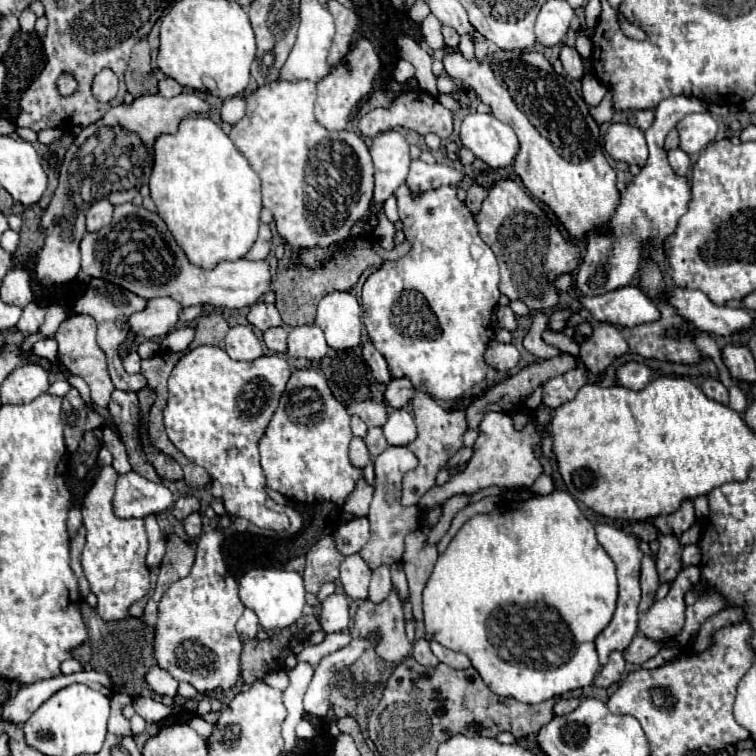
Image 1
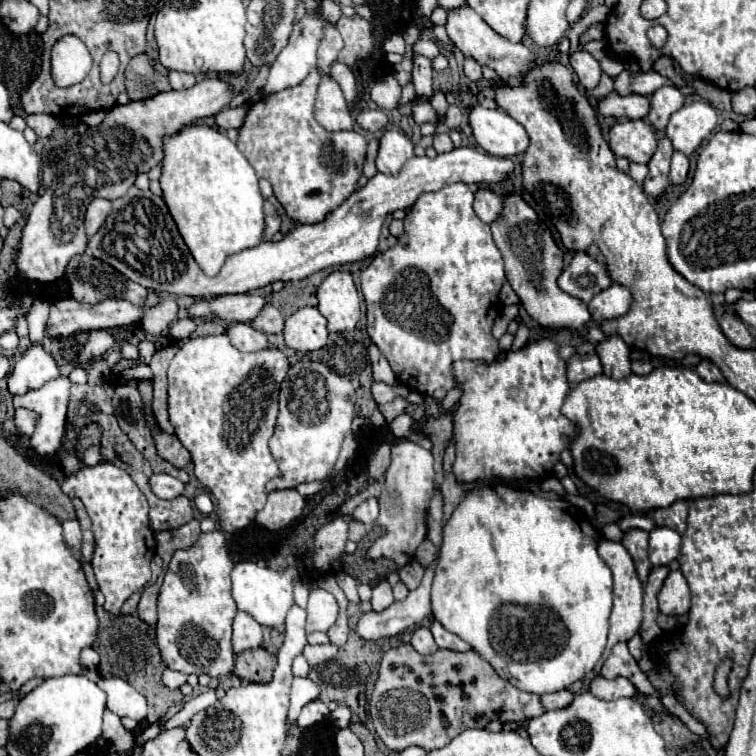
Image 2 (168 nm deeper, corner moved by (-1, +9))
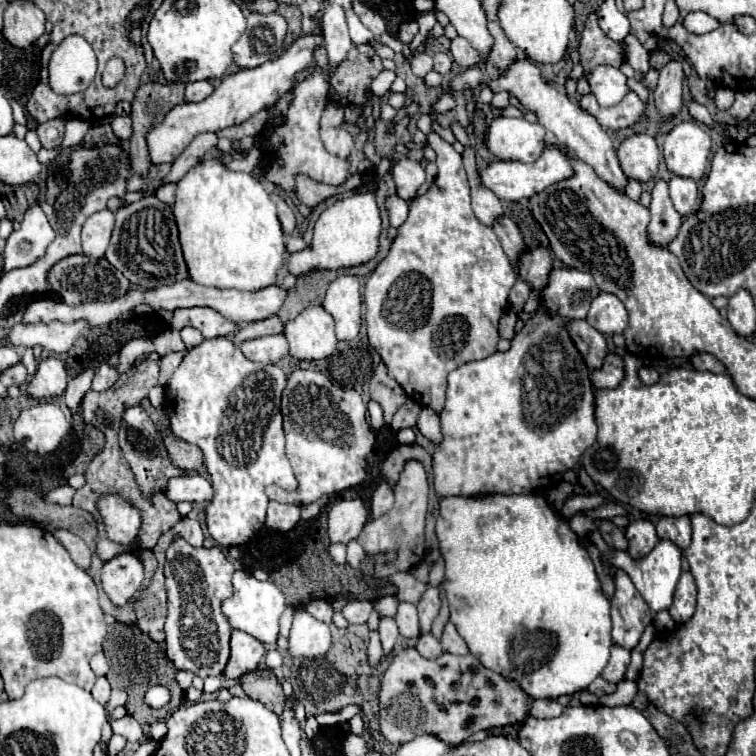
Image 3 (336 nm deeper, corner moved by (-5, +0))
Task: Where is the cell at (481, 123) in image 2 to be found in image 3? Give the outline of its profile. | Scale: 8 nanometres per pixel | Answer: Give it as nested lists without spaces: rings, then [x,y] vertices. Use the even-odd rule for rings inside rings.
[[[498,116],[488,126],[486,146],[498,160],[534,162],[544,150],[546,130],[524,118]]]

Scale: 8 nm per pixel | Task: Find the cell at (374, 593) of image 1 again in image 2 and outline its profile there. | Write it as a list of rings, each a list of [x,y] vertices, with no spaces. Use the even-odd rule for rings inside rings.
[[[386,581],[380,583],[380,585],[376,585],[374,591],[372,591],[372,609],[374,609],[374,611],[384,611],[384,609],[388,609],[392,603],[394,603],[392,587],[390,587]]]

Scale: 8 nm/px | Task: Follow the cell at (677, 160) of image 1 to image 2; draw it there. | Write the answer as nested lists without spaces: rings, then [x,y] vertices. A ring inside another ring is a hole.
[[[674,151],[672,165],[670,165],[670,181],[672,181],[672,185],[684,185],[686,179],[688,179],[688,171],[690,171],[688,157],[684,153]]]

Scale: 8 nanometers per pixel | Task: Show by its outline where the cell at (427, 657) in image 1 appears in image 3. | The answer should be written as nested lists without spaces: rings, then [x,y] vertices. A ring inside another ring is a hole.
[[[422,634],[422,636],[418,638],[416,650],[418,650],[424,658],[438,658],[438,656],[442,654],[442,646],[440,646],[440,642],[438,642],[432,634]]]

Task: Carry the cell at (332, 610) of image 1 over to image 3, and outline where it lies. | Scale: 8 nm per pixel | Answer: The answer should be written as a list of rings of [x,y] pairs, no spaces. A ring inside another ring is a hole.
[[[306,610],[296,612],[292,628],[290,628],[290,638],[288,638],[288,652],[292,656],[320,656],[326,654],[330,648],[330,624],[314,618]]]

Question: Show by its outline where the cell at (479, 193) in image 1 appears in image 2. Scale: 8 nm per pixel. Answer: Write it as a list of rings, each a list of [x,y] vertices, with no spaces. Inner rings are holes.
[[[480,189],[478,193],[476,193],[476,199],[474,199],[474,209],[476,209],[476,215],[484,221],[484,223],[494,223],[500,215],[502,215],[502,211],[504,211],[504,201],[498,197],[498,195],[494,195],[492,191],[488,191],[488,189]]]

